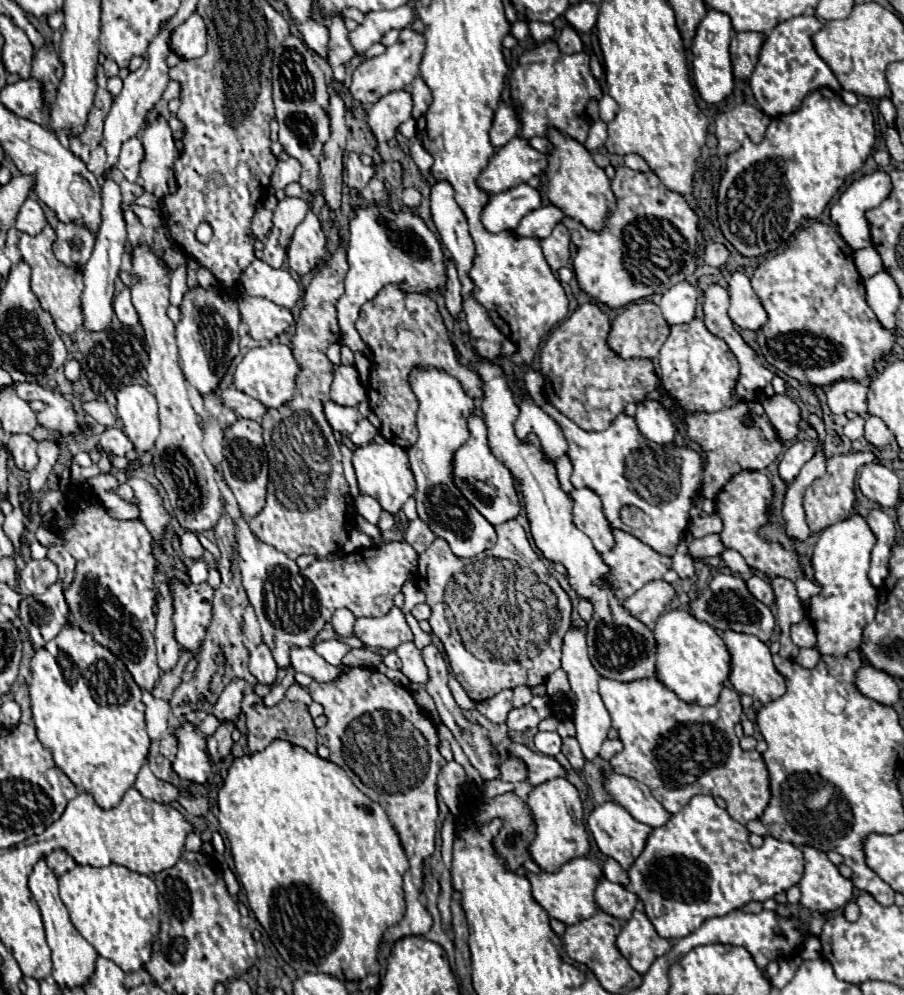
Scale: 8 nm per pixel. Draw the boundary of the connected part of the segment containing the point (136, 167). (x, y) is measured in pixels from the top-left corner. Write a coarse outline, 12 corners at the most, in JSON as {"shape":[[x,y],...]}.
{"shape":[[142,142],[122,144],[118,170],[136,182],[142,162]]}

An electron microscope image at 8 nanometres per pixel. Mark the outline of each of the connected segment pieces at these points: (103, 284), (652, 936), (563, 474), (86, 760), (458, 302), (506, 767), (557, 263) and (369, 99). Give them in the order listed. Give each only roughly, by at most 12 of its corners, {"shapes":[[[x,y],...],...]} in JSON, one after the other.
{"shapes":[[[102,184],[102,228],[84,266],[88,330],[112,320],[114,280],[126,246],[118,184]],[[642,910],[622,926],[616,948],[646,974],[670,940],[656,934]],[[567,455],[557,460],[556,470],[561,488],[567,493],[570,482],[572,463]],[[66,624],[30,668],[38,740],[102,810],[148,758],[142,690]],[[448,262],[446,310],[458,318],[462,310],[456,264]],[[518,760],[500,764],[502,782],[526,780],[526,766]],[[564,224],[540,242],[552,272],[570,262],[570,234]],[[424,36],[400,40],[352,72],[350,106],[374,104],[418,76]]]}

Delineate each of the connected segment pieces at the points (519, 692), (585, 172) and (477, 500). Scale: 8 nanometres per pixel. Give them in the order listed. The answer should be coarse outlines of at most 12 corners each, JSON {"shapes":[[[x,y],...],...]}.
{"shapes":[[[530,688],[514,690],[512,706],[522,708],[532,700]],[[556,128],[546,198],[590,230],[616,204],[592,154]],[[470,414],[452,458],[454,486],[490,524],[516,518],[512,472]]]}

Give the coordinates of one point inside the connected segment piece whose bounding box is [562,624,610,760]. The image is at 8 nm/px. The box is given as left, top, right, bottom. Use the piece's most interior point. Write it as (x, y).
(592, 722)

